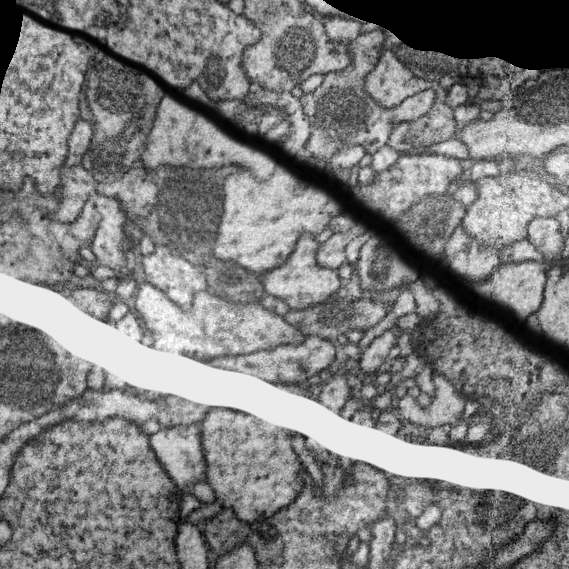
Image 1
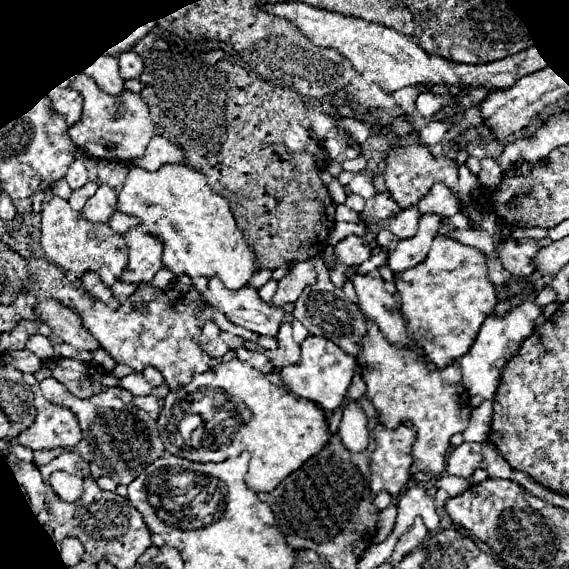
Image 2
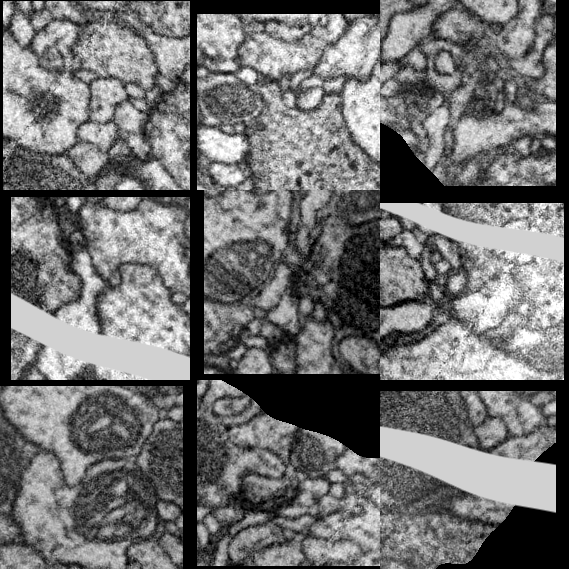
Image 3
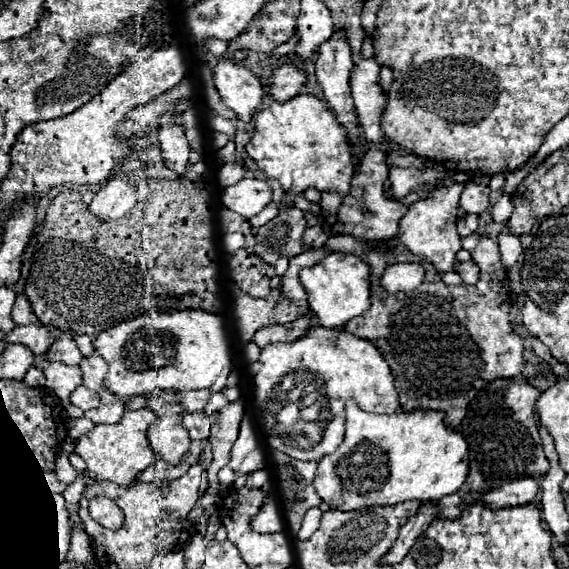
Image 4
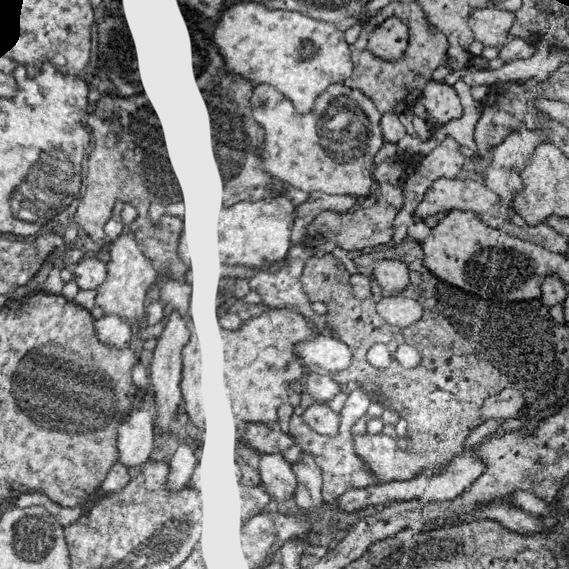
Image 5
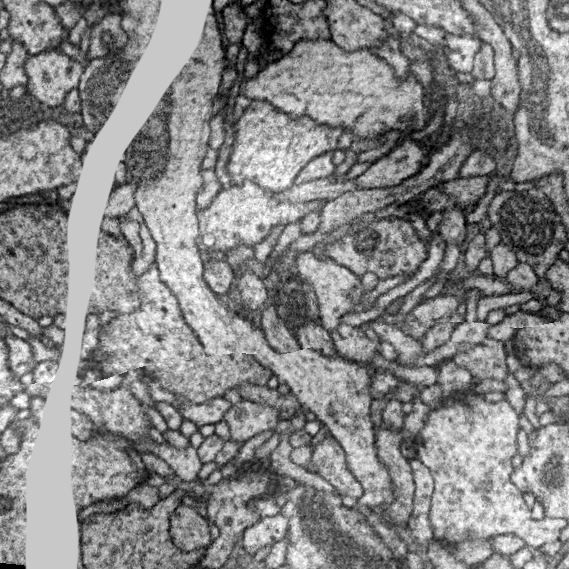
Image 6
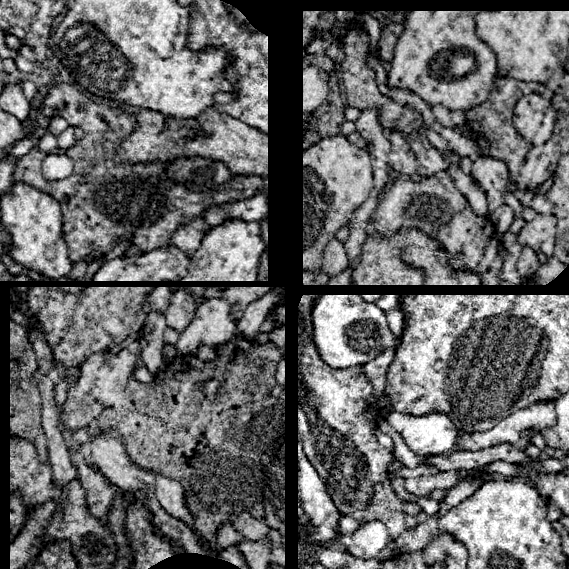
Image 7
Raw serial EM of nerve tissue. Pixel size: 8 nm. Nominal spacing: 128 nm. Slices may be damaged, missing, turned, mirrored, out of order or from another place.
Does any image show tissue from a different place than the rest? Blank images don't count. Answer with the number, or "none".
6

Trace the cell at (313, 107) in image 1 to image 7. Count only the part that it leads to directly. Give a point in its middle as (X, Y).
(490, 122)

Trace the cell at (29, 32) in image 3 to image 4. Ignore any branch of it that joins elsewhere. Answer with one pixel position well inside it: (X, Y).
(193, 401)

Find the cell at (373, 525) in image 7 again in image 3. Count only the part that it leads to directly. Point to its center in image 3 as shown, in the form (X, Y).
(514, 39)

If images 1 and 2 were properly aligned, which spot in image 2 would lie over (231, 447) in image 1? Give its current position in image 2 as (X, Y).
(458, 328)

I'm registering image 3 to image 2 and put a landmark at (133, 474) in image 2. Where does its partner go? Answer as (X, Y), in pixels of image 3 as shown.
(155, 434)

